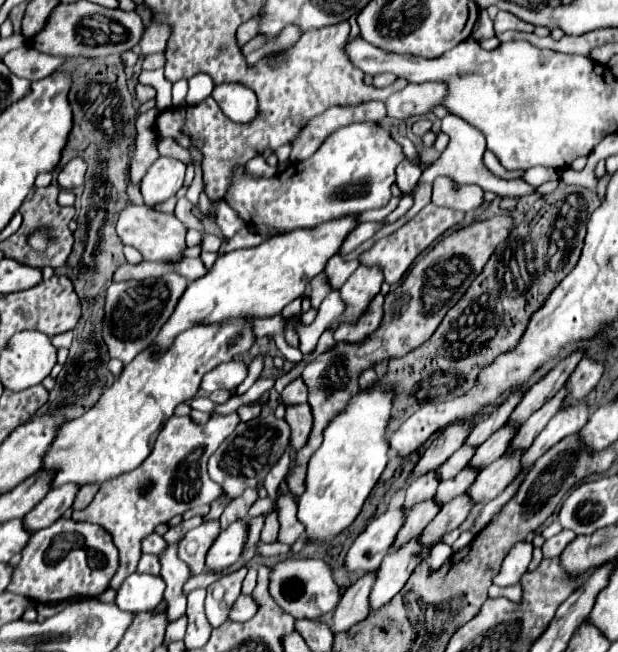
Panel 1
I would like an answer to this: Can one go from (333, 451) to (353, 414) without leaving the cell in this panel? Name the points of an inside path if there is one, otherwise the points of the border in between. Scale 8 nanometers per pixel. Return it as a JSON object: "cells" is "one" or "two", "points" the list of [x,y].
{"cells":"one","points":[[342,433]]}

